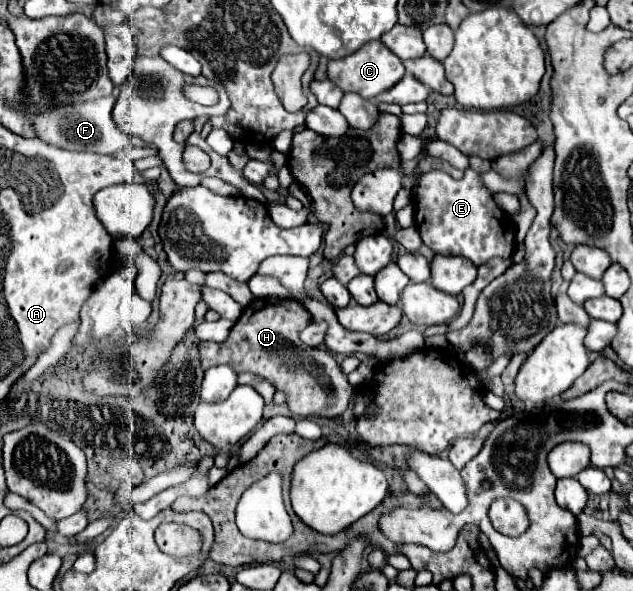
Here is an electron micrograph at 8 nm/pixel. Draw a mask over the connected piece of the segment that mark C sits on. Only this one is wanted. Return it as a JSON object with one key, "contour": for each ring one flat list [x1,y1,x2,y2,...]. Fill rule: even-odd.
{"contour":[[370,41,356,53,328,61,328,77,344,91,344,93,358,93,362,99,376,99,382,91,388,91,392,85,398,83,404,75,402,61,386,47,382,41]]}

